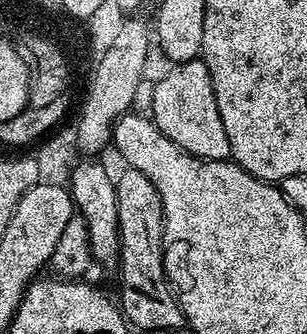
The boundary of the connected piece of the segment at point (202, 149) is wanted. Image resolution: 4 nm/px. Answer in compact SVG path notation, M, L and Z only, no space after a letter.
M196 58L169 69L153 88L151 119L157 123L158 130L167 134L175 146L200 160L230 159L227 130L223 130L223 118L219 118L219 106L215 102L215 90L206 64Z

